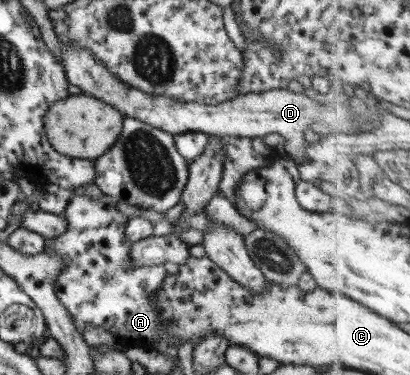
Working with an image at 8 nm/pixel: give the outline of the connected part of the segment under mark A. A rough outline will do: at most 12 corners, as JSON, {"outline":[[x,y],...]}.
{"outline":[[72,193],[45,253],[74,327],[175,351],[155,306],[165,266],[137,266],[115,198]]}

